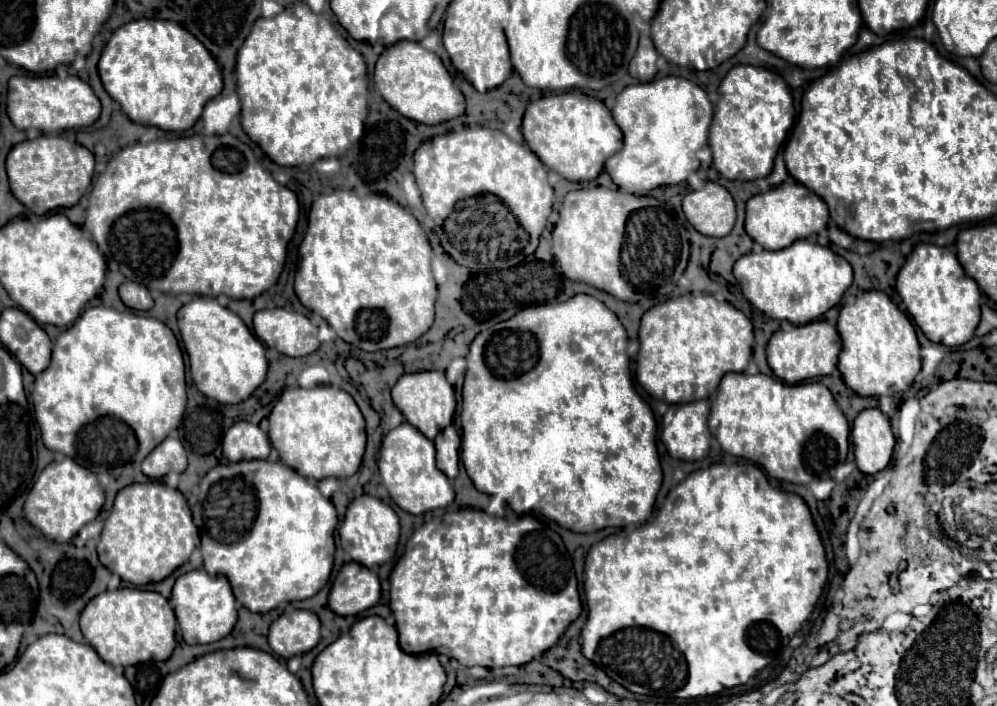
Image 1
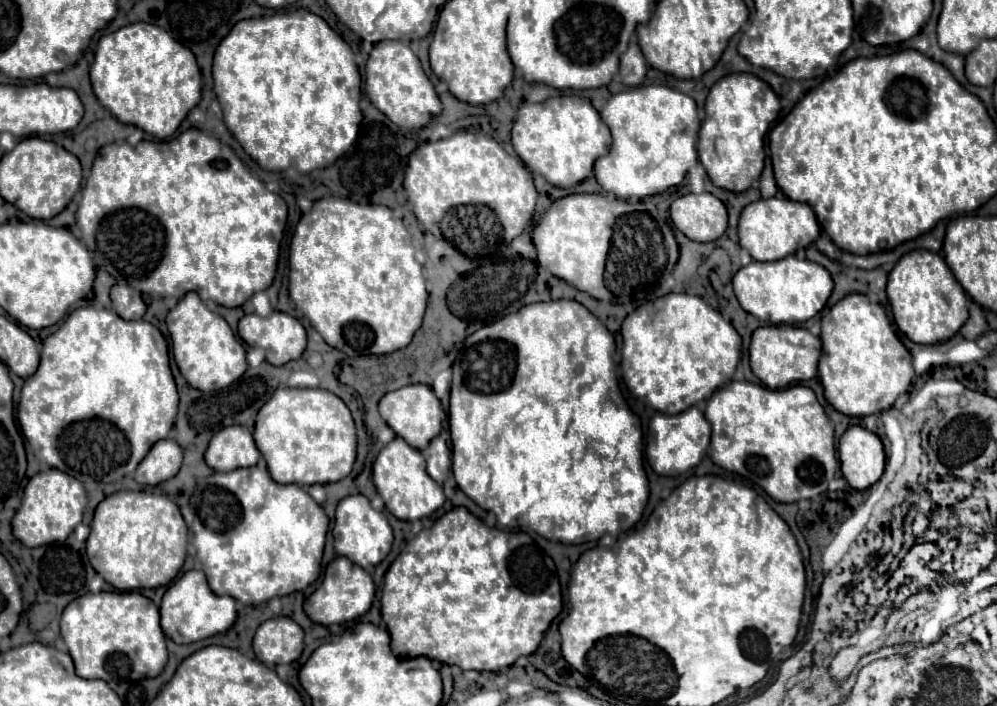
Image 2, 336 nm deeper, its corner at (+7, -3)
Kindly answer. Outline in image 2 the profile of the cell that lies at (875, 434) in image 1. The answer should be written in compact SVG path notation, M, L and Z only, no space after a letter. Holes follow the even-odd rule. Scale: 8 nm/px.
M862 425L850 427L838 443L842 473L850 487L868 489L884 473L884 445L880 437Z

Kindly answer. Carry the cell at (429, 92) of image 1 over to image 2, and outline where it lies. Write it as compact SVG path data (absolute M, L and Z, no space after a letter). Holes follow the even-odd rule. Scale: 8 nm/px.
M380 41L366 63L366 95L394 125L404 129L422 129L442 113L442 103L422 69L420 59L402 41Z

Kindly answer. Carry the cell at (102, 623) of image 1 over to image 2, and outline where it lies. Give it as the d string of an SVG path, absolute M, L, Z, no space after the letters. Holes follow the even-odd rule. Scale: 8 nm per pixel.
M102 591L78 597L64 609L60 633L74 659L76 673L84 679L138 681L160 675L168 661L158 607L140 593Z

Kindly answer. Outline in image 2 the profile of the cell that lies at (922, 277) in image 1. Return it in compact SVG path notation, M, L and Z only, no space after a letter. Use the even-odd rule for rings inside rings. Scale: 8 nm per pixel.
M928 249L906 253L890 271L886 287L898 329L914 343L932 345L952 339L968 319L968 295L950 273L946 261Z

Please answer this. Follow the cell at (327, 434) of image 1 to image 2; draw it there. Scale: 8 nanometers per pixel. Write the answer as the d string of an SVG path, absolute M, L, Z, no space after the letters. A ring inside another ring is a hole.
M278 387L258 411L254 441L278 483L336 483L350 475L356 459L356 427L344 401L326 389Z

